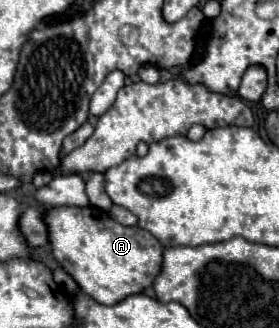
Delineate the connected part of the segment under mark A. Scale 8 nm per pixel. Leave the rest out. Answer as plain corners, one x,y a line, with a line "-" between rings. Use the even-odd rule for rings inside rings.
52,206
44,208
42,218
52,244
52,258
76,280
76,284
96,302
106,306
124,296
148,288
162,268
160,242
140,226
122,226
108,212
94,206

